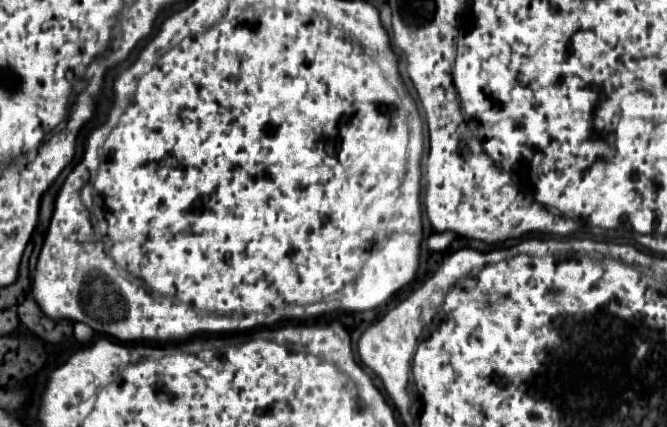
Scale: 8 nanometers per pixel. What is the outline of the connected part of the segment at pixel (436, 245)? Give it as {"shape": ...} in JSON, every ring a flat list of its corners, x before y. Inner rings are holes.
{"shape":[[444,231,444,233,434,233,434,235,430,235,428,237,428,247,432,249,432,251,444,251,450,243,452,243,452,239,456,237,456,233,452,233,452,231]]}

